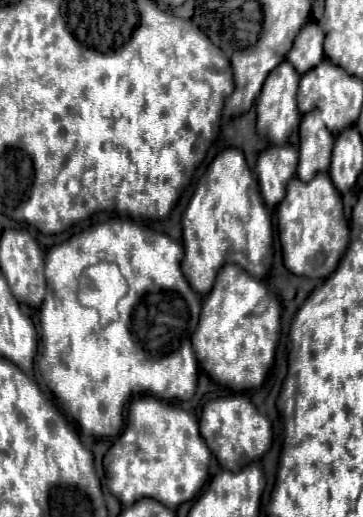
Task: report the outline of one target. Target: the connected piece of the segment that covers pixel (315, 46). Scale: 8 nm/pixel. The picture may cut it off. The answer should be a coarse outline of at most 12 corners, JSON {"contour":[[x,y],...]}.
{"contour":[[307,22],[287,60],[299,74],[323,60],[323,30]]}

